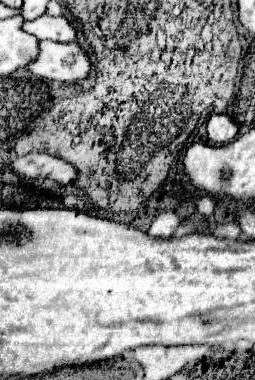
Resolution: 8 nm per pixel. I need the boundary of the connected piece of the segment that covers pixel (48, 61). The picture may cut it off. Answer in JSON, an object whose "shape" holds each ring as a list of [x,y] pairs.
{"shape":[[[40,42],[40,52],[28,70],[36,76],[62,80],[62,82],[78,82],[88,76],[90,60],[86,52],[76,44],[60,44],[60,42]]]}

